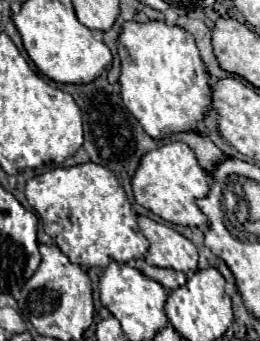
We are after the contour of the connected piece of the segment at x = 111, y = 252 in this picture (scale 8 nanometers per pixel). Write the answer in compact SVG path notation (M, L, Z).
M82 163L74 167L56 167L26 183L26 199L40 215L44 231L68 255L72 263L84 267L108 267L112 261L130 261L144 257L148 239L140 233L136 213L108 167Z

